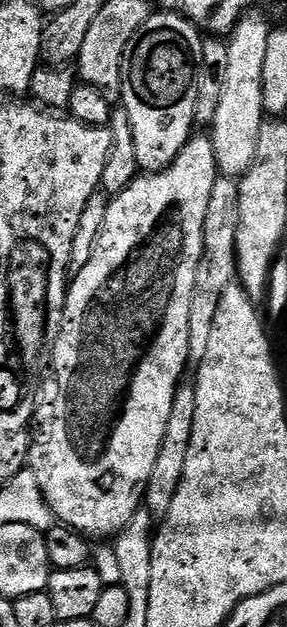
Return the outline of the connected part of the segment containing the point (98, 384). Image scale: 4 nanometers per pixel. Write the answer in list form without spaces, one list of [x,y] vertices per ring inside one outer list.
[[[192,136],[185,148],[179,152],[177,159],[160,173],[143,173],[136,177],[125,191],[114,194],[108,200],[105,211],[105,223],[101,227],[101,235],[97,235],[97,243],[93,247],[93,255],[85,267],[81,267],[70,278],[67,291],[67,302],[63,312],[63,326],[59,338],[55,340],[55,348],[51,350],[50,368],[55,369],[55,381],[59,384],[59,394],[52,399],[51,405],[40,404],[35,410],[33,422],[33,440],[27,456],[30,476],[37,479],[37,487],[41,487],[41,495],[51,509],[52,518],[60,525],[76,529],[88,539],[95,537],[114,538],[116,533],[127,526],[129,519],[143,505],[143,496],[147,493],[149,475],[157,464],[157,451],[161,451],[161,439],[165,439],[165,427],[169,427],[169,411],[173,411],[173,399],[181,384],[179,376],[189,362],[189,307],[193,304],[193,287],[197,283],[197,267],[203,254],[205,239],[205,215],[209,211],[209,199],[213,196],[213,187],[221,176],[217,167],[217,159],[210,136]]]

